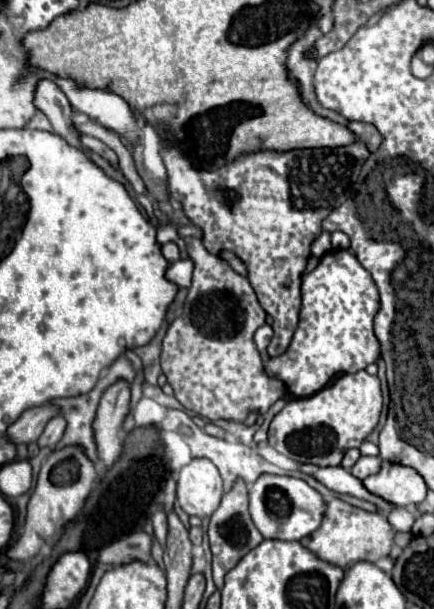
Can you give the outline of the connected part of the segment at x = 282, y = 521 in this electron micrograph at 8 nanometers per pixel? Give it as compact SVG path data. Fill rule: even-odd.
M261 475L249 487L249 511L255 527L265 539L281 541L299 541L319 529L325 515L323 495L305 483L299 477L279 477L279 475Z

